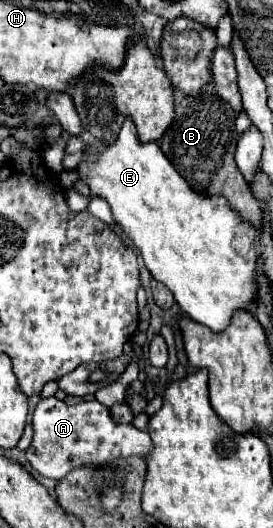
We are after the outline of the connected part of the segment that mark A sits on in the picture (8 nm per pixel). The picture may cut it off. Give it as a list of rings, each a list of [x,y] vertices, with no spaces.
[[[56,397],[40,399],[32,419],[34,439],[26,451],[30,465],[44,477],[62,479],[72,469],[82,465],[102,467],[108,461],[140,455],[146,457],[152,451],[152,439],[146,431],[136,429],[134,425],[116,423],[108,407],[98,401],[82,401],[78,405],[66,405]]]

